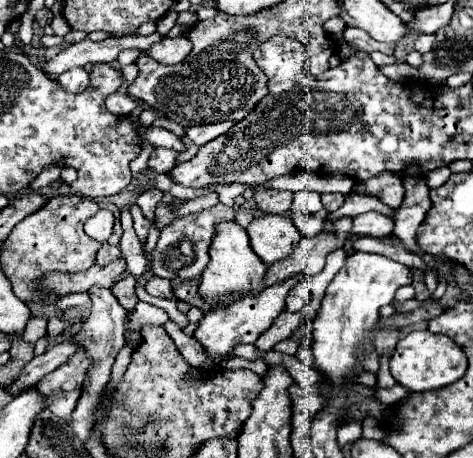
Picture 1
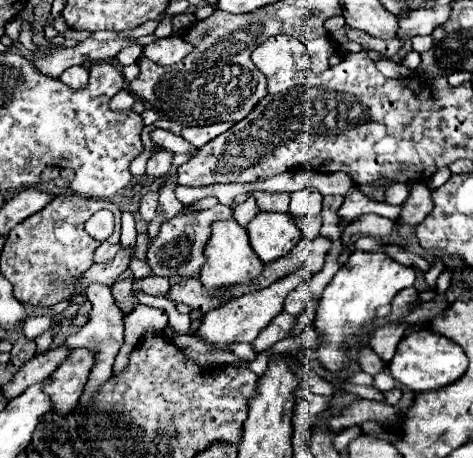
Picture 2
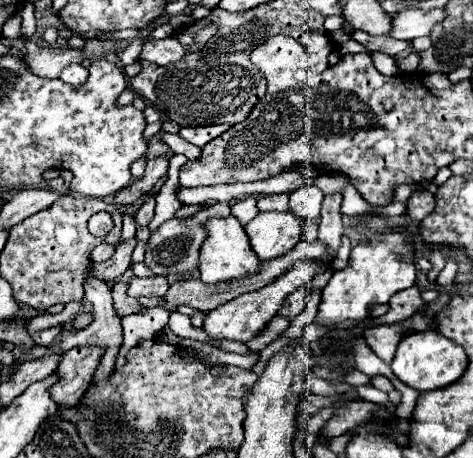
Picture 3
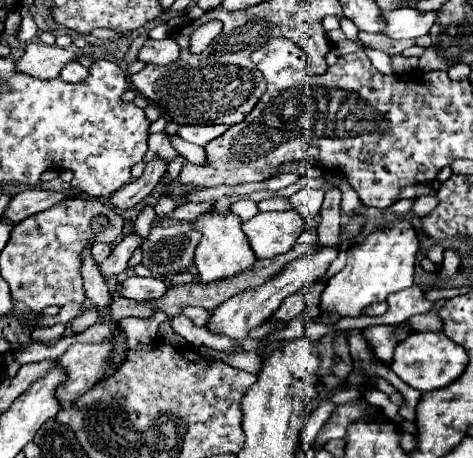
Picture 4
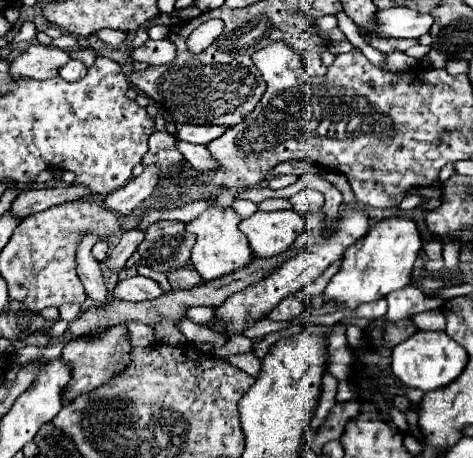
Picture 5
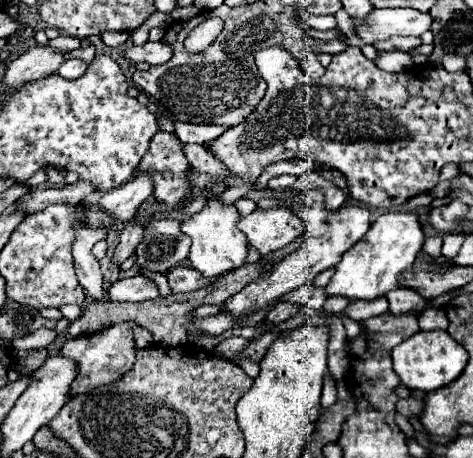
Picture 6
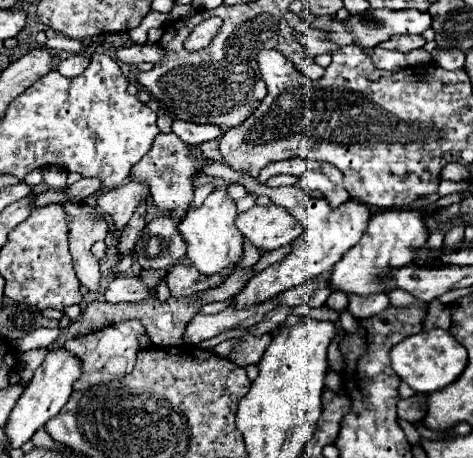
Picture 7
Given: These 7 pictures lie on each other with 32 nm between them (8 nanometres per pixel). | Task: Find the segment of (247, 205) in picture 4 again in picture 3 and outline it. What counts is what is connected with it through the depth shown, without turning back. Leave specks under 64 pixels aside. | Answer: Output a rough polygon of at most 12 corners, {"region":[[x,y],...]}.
{"region":[[252,196],[232,204],[232,214],[246,226],[258,214]]}

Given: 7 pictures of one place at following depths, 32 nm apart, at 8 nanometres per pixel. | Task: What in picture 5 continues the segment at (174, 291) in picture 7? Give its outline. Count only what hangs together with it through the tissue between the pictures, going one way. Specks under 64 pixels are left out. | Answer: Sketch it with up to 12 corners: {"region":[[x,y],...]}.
{"region":[[190,268],[170,272],[172,288],[202,284],[200,274]]}

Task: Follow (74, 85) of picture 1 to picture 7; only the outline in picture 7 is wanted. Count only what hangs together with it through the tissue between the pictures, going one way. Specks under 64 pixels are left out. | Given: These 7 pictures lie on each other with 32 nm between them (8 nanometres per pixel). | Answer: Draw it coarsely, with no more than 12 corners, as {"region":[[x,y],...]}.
{"region":[[70,56],[60,62],[58,72],[76,78],[88,68],[82,56]]}

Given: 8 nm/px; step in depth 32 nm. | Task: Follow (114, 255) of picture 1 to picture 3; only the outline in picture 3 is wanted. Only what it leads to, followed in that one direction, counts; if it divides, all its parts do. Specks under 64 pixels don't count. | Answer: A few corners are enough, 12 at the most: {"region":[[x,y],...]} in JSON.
{"region":[[102,242],[92,250],[94,262],[106,262],[116,246]]}

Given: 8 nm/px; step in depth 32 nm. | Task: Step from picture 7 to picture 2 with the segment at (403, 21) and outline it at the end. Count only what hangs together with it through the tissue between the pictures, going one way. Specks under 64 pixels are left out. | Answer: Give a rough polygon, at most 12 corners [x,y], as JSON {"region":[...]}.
{"region":[[450,4],[400,18],[400,38],[432,34],[448,22]]}

